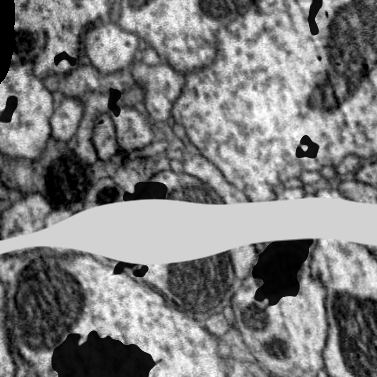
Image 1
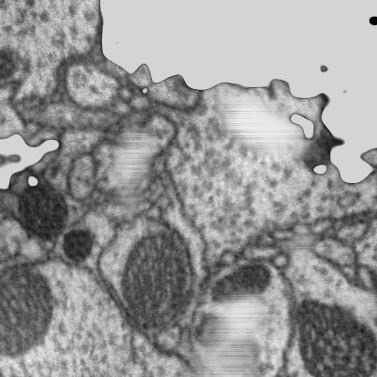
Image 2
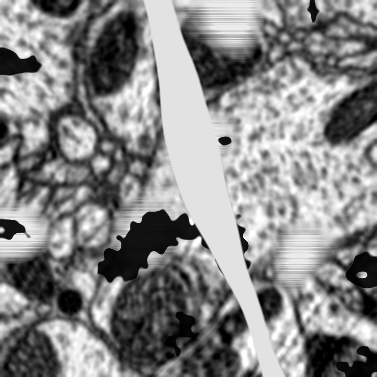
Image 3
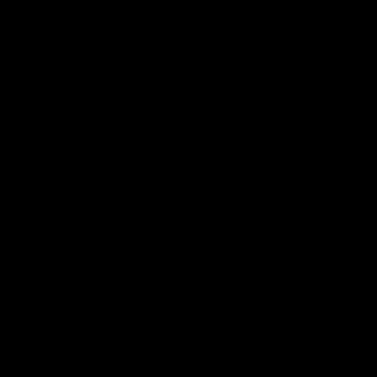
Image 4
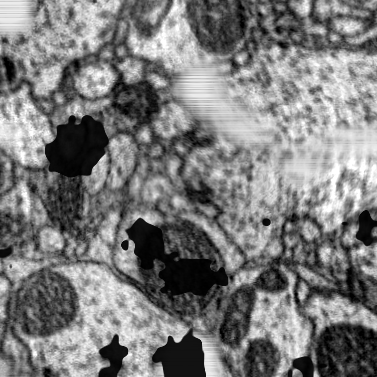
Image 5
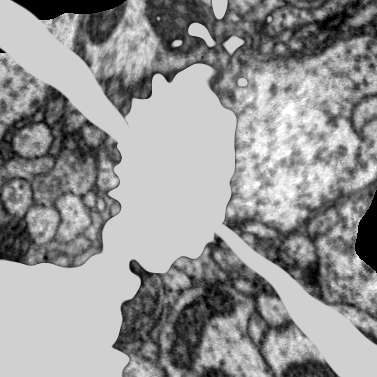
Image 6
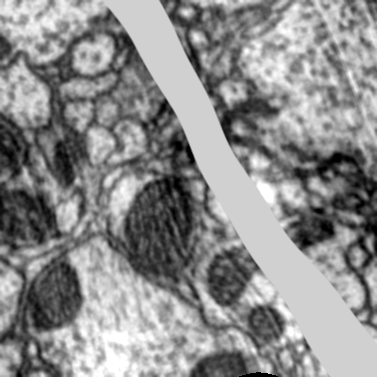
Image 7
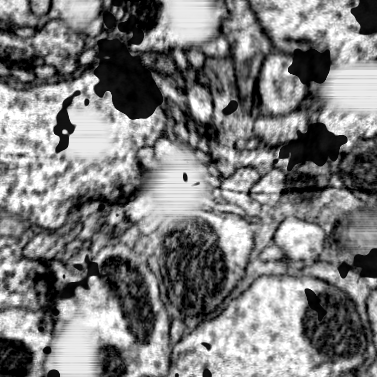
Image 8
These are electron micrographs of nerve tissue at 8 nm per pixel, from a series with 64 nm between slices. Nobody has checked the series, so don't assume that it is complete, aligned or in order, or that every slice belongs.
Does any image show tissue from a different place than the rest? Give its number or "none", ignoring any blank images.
none

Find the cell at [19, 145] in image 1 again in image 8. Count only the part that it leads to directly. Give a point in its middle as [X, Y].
[349, 115]

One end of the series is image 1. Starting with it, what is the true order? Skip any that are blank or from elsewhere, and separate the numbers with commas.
1, 2, 3, 5, 6, 7, 8

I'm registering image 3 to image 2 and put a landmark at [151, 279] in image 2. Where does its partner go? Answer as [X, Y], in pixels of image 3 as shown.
[140, 322]

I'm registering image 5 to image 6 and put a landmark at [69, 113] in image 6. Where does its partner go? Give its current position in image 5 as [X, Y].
[137, 54]

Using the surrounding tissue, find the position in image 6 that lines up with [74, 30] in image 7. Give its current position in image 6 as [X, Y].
[10, 116]

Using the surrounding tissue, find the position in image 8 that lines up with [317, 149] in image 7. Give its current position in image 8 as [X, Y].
[108, 192]

